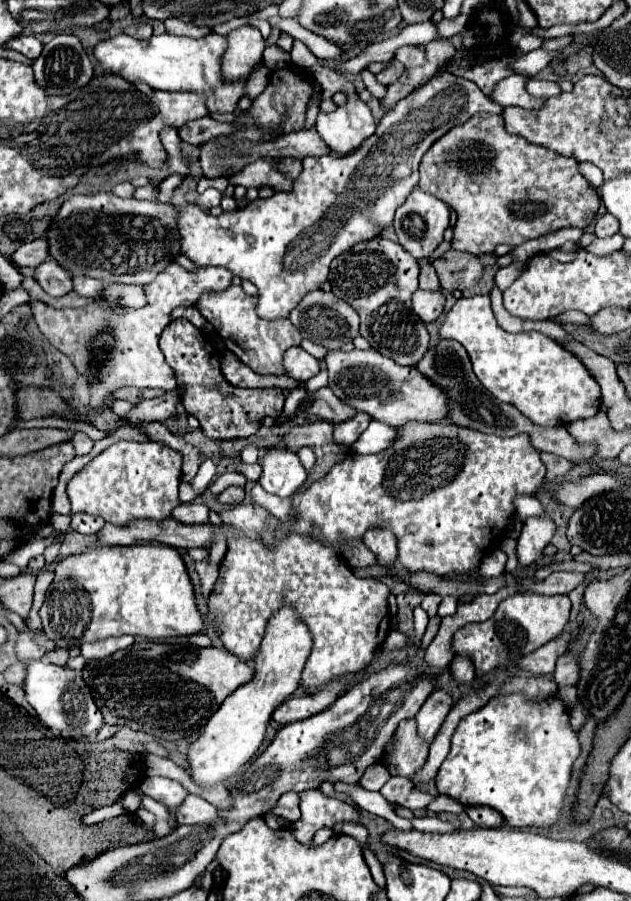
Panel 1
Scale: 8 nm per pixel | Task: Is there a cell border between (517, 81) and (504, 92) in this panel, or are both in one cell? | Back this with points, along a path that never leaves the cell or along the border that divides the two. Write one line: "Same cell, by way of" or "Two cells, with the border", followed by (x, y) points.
Same cell, by way of (511, 86)

